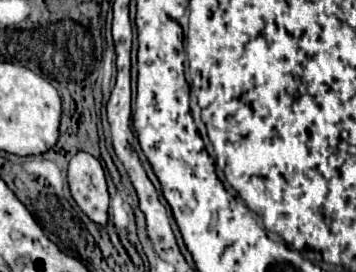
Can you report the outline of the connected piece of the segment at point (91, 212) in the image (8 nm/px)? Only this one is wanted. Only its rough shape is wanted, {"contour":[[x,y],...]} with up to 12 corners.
{"contour":[[79,151],[67,181],[75,203],[105,225],[110,196],[101,163]]}

